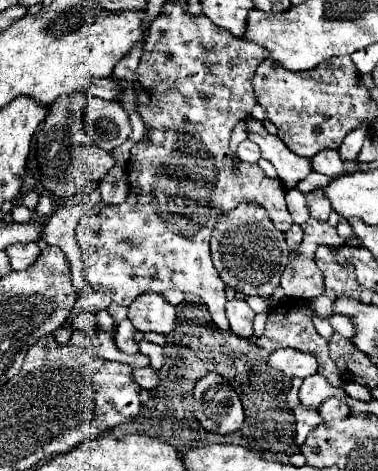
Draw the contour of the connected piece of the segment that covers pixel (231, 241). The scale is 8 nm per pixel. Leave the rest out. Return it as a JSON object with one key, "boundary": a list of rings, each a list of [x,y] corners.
{"boundary":[[[250,204],[250,214],[242,214],[242,206],[218,218],[218,226],[212,232],[212,260],[220,278],[236,292],[248,296],[270,298],[274,288],[280,286],[280,276],[288,262],[288,246],[282,232],[274,228],[266,210],[258,204]]]}

